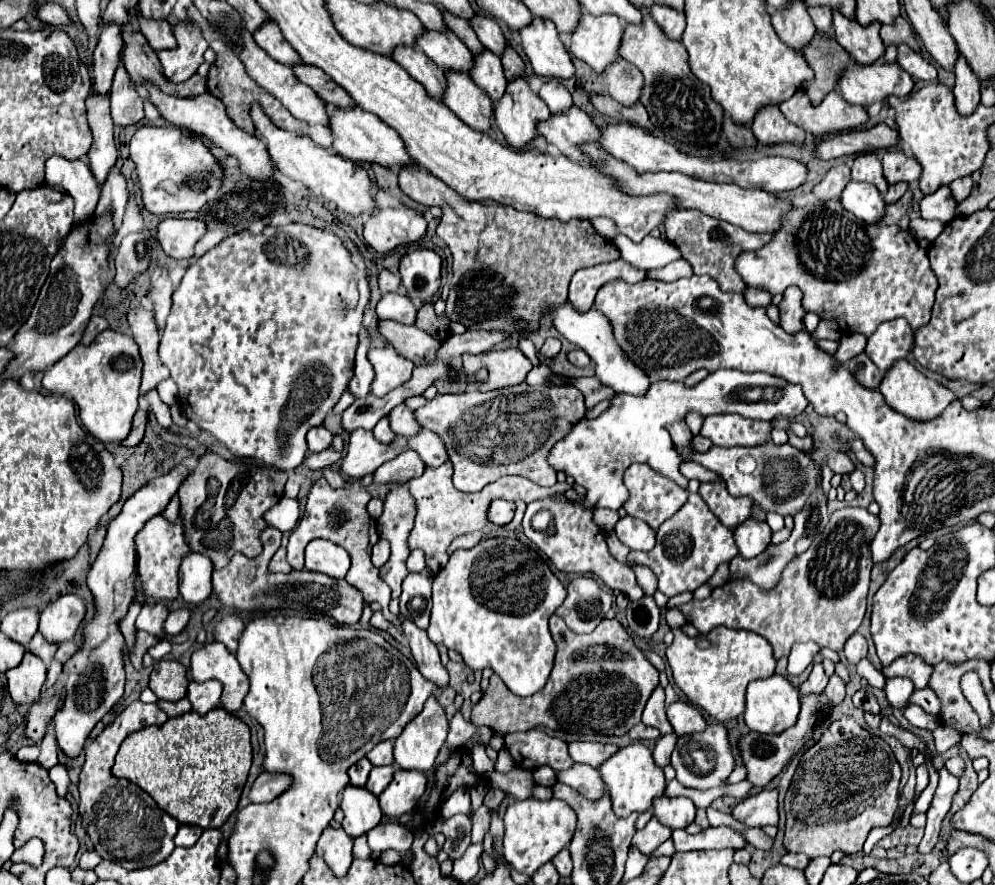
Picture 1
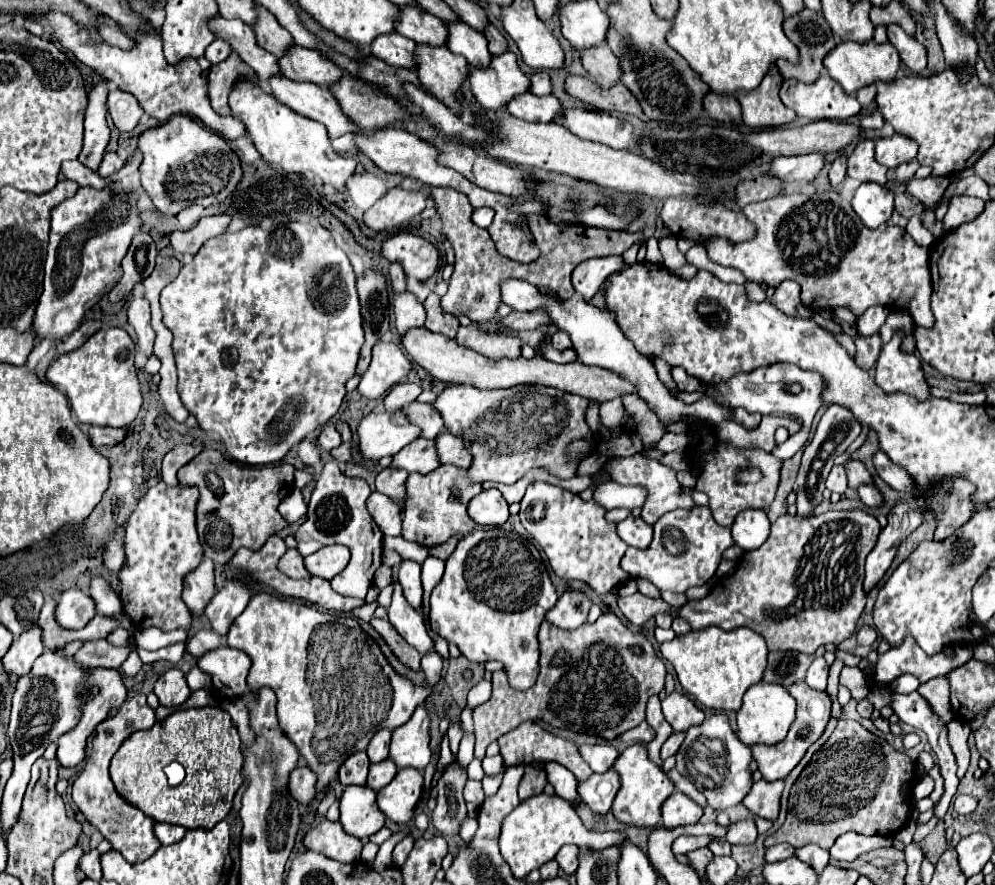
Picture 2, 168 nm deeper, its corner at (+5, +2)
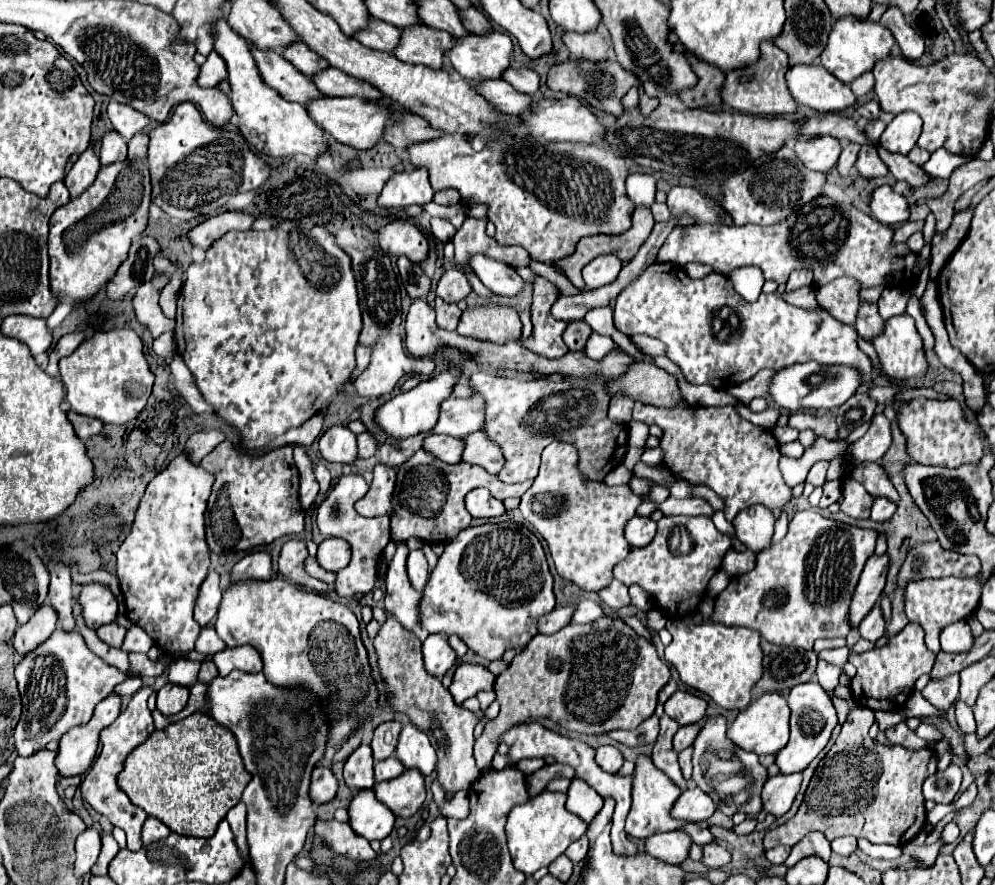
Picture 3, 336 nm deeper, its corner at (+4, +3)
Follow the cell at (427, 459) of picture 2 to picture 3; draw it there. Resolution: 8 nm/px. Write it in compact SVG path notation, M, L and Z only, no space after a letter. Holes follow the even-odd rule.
M427 434L421 448L423 448L425 452L429 452L431 456L439 458L441 462L455 464L455 462L461 462L463 442L461 442L459 438L453 438L453 436L435 436L435 434Z

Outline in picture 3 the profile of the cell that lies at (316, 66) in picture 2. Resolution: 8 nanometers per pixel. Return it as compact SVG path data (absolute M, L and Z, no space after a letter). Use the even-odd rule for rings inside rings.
M337 68L319 70L311 76L311 80L317 86L317 90L327 96L359 96L365 100L383 98L383 94L379 90L375 90L371 84L357 80Z

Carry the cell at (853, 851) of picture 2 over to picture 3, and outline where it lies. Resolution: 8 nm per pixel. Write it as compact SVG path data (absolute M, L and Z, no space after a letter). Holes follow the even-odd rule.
M843 836L843 838L837 838L831 842L833 846L833 852L835 854L841 854L841 856L849 856L857 850L857 838L855 836Z

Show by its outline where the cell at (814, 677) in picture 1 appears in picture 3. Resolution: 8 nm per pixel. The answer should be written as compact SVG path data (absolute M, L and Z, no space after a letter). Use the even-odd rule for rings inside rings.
M819 660L819 662L817 662L815 678L817 678L817 682L821 684L821 688L823 688L823 690L833 692L833 690L835 690L835 686L839 684L839 672L841 672L841 668L831 666L831 664L829 664L829 662L825 662L825 660Z

